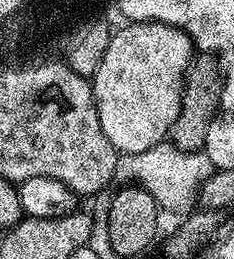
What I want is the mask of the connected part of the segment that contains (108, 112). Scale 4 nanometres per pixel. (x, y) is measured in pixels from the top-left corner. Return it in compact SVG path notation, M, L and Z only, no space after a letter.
M126 22L109 36L107 53L91 77L99 125L119 153L137 154L166 142L181 108L181 90L195 48L185 31L166 23Z

